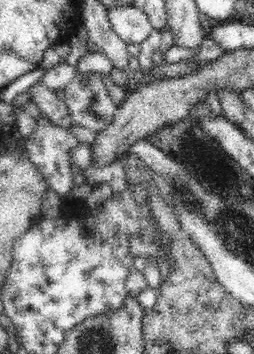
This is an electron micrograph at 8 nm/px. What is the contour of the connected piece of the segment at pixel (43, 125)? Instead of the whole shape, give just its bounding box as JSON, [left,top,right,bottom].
[22,115,78,196]

